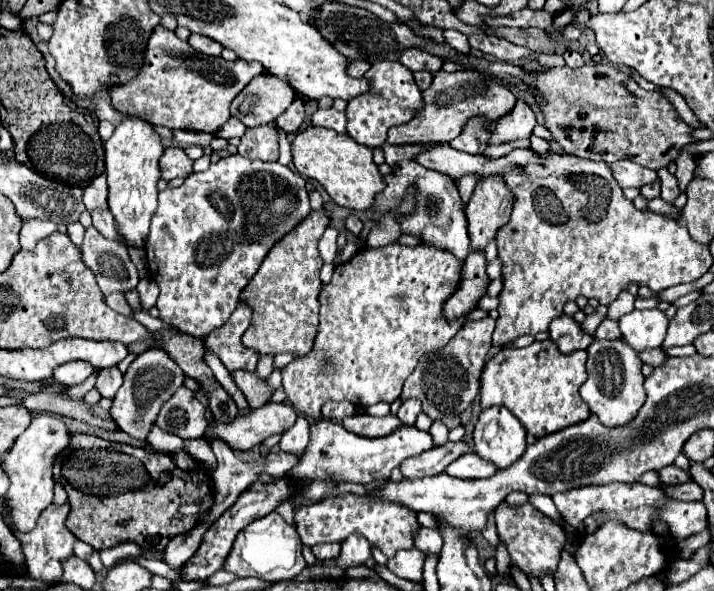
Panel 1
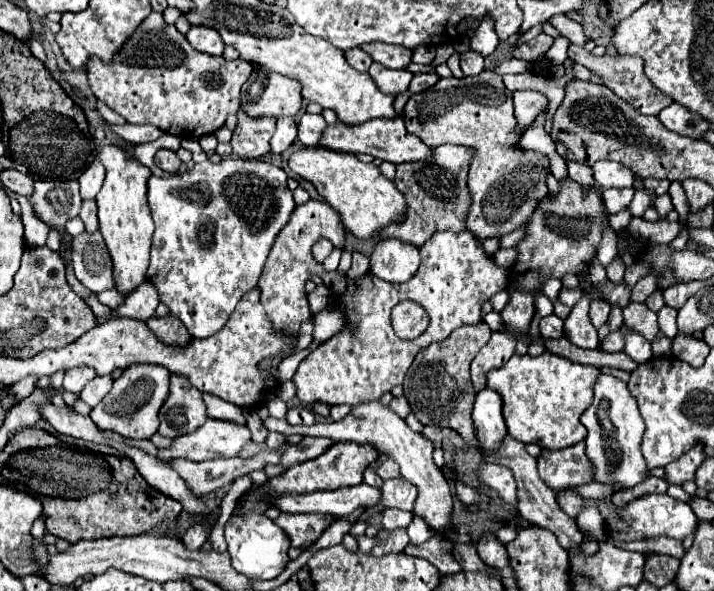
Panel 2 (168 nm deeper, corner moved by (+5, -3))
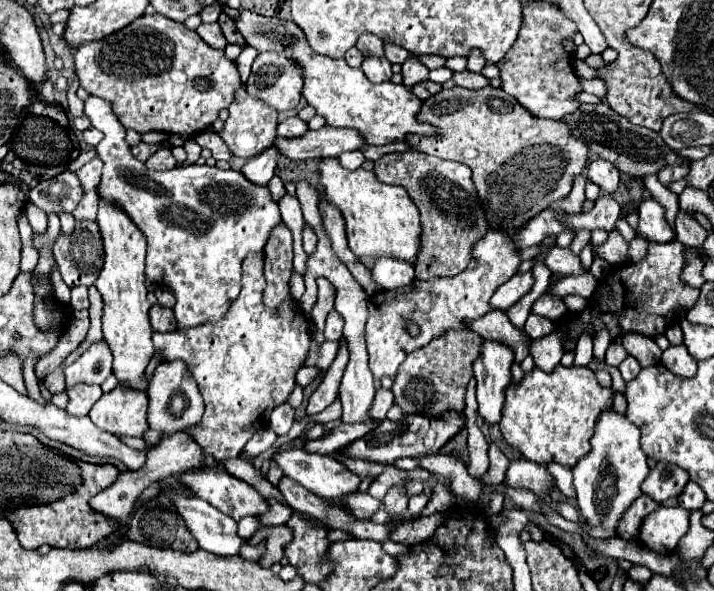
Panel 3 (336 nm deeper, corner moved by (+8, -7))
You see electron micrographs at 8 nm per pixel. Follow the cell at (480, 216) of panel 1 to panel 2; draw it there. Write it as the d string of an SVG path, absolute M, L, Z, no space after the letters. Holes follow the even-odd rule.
M483 71L475 77L447 77L439 79L431 89L411 95L411 99L405 105L405 127L411 135L417 135L427 147L453 144L463 147L473 147L475 153L471 157L471 169L469 169L469 189L471 189L471 211L467 215L467 229L477 239L489 239L489 237L503 237L519 227L523 227L535 207L541 203L541 199L547 197L547 181L545 177L551 173L549 159L537 151L519 149L521 129L517 127L517 119L513 113L513 93L505 89L501 75L495 71Z

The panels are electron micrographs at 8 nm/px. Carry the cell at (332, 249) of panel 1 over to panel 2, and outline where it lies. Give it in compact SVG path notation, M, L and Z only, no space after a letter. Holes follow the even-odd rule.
M319 239L319 241L313 245L313 249L311 249L315 261L319 261L319 263L323 263L323 259L325 259L331 251L333 251L333 245L331 245L327 239Z

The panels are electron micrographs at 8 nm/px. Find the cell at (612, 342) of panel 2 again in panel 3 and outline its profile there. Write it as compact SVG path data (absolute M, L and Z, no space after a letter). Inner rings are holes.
M614 339L614 341L608 345L608 351L606 351L604 361L606 361L608 365L618 367L626 355L628 355L628 353L626 353L626 349L620 345L620 341L616 341L616 339Z

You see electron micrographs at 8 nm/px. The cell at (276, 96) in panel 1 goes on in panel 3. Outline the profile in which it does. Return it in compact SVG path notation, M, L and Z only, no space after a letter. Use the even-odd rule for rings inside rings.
M262 53L252 65L246 91L276 111L292 111L302 97L300 69L282 55Z

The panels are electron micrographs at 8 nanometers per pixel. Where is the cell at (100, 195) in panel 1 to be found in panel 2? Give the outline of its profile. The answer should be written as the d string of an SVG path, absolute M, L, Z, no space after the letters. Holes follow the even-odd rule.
M99 155L93 159L93 163L85 169L85 173L79 177L79 185L81 185L81 197L83 199L95 199L95 195L99 193L101 185L105 179L105 167L99 161Z

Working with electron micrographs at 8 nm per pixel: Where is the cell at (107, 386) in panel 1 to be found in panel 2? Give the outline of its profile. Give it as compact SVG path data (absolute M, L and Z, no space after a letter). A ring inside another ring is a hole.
M103 375L103 377L95 377L95 379L91 379L87 385L85 385L85 389L79 393L79 397L81 397L81 401L85 401L89 407L95 407L109 391L111 391L111 385L113 385L113 379L111 379L111 375Z

